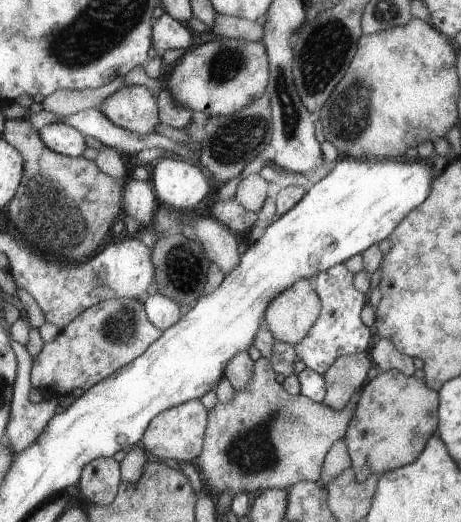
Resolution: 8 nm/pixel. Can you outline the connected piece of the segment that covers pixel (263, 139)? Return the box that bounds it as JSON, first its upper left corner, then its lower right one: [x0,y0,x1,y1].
[199,94,272,182]

